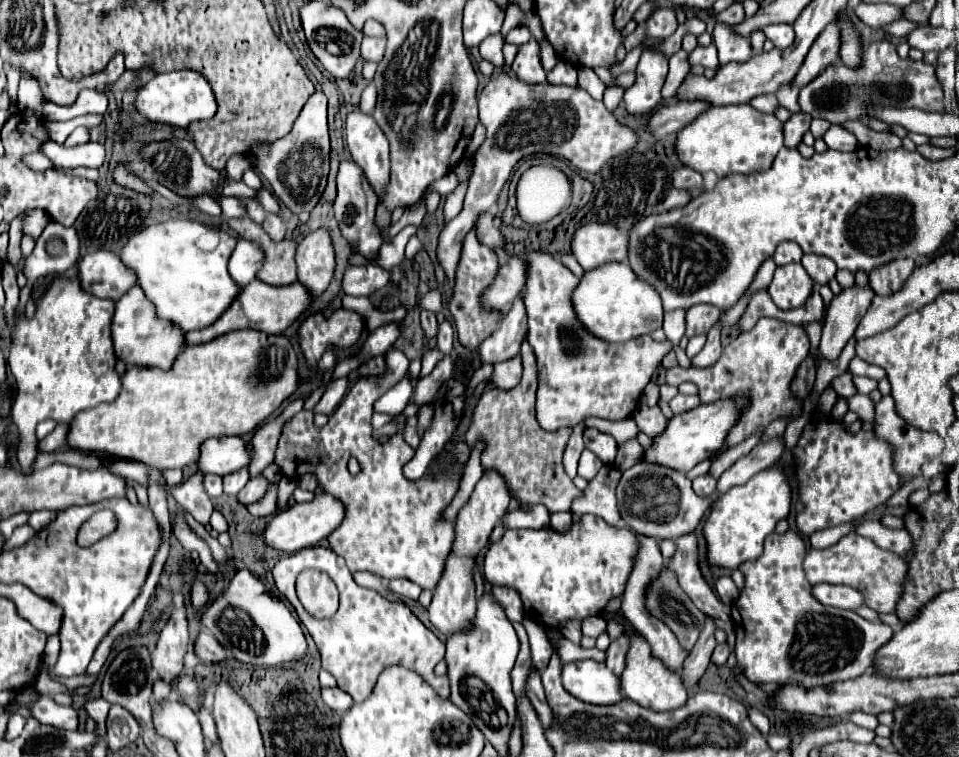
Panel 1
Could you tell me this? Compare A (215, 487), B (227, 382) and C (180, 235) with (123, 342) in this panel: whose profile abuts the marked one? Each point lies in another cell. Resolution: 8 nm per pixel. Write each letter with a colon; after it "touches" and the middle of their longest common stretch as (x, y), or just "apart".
A: apart
B: touches (157, 366)
C: touches (154, 309)

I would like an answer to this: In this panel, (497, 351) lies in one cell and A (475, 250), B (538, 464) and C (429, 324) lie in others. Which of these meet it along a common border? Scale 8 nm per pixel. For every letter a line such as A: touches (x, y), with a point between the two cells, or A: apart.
A: touches (491, 332)
B: touches (519, 346)
C: apart

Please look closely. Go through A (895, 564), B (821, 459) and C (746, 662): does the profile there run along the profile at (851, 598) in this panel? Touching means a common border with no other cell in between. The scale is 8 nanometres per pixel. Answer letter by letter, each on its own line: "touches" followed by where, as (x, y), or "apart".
A: touches (845, 584)
B: apart
C: touches (828, 605)

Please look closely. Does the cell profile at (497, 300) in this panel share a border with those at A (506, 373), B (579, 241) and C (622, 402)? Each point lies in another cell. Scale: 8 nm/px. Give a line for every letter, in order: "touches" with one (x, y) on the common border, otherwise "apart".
A: apart
B: apart
C: touches (525, 274)

